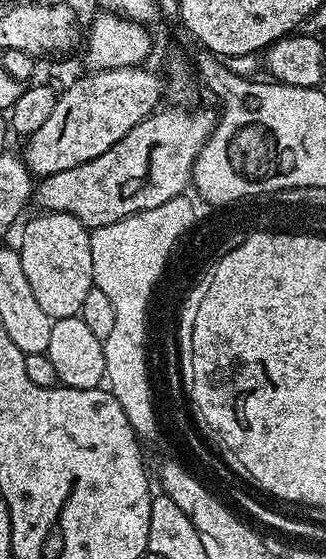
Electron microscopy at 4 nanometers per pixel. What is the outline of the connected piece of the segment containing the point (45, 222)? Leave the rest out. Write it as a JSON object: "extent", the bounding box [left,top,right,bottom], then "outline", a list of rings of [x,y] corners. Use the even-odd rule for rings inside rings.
{"extent":[17,213,93,318],"outline":[[[36,213],[36,218],[26,219],[27,227],[23,230],[23,239],[17,243],[21,256],[21,268],[25,268],[25,277],[33,287],[33,296],[37,296],[37,304],[41,304],[48,316],[57,318],[74,318],[80,313],[82,304],[93,287],[93,263],[90,251],[90,233],[88,227],[81,224],[71,214]]]}

